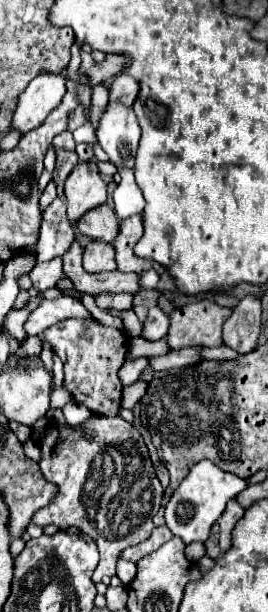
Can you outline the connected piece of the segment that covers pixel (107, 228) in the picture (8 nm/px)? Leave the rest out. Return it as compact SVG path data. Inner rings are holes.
M101 204L97 208L93 208L91 212L87 212L85 216L81 216L75 226L81 234L89 236L89 238L95 238L95 240L105 240L105 242L111 242L113 236L117 234L117 216L115 212L107 206L107 204Z

